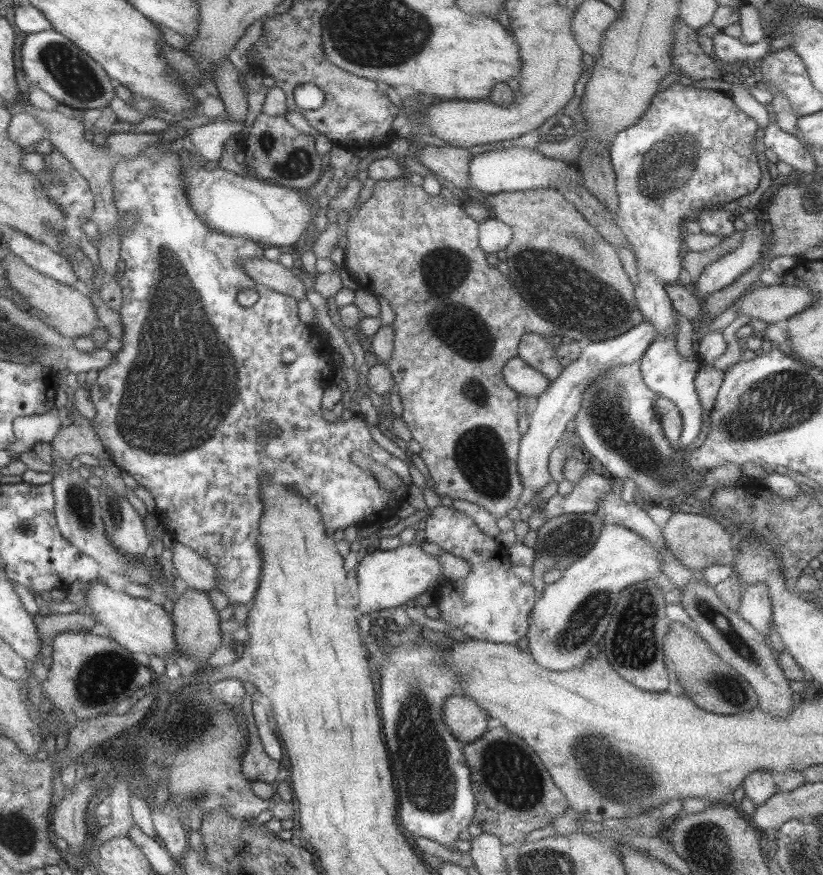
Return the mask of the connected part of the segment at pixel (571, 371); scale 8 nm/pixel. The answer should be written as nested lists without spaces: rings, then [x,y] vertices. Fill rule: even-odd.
[[[642,320],[612,339],[583,342],[577,359],[563,367],[558,377],[549,384],[550,387],[535,397],[535,409],[527,415],[528,429],[520,436],[516,462],[522,486],[529,488],[533,493],[539,493],[541,488],[551,480],[547,472],[547,458],[558,440],[570,427],[580,407],[581,393],[585,387],[595,380],[596,376],[612,366],[639,362],[641,355],[655,335],[655,329]]]

